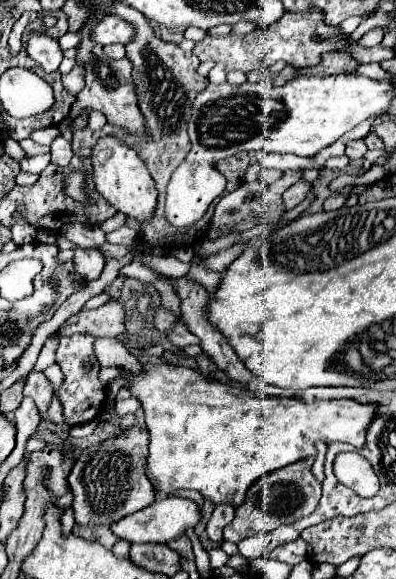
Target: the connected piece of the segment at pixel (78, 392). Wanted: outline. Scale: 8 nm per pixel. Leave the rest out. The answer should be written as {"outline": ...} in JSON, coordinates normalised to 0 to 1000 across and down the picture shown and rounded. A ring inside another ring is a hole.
{"outline":[[[182,577],[172,584],[152,587],[152,598],[141,604],[141,625],[152,629],[157,642],[162,642],[162,663],[146,674],[146,684],[157,691],[162,701],[162,718],[167,729],[177,736],[192,732],[217,732],[227,725],[242,725],[253,718],[253,712],[263,708],[263,694],[268,694],[268,670],[253,660],[247,646],[253,646],[253,625],[237,611],[237,580],[232,577]],[[212,625],[232,625],[232,636],[217,639]]]}

